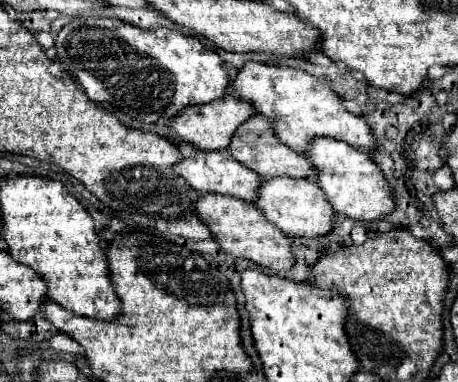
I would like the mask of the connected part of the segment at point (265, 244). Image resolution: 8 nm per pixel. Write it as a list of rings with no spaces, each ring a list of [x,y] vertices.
[[[201,194],[195,200],[193,208],[197,218],[209,228],[213,240],[217,240],[219,248],[225,254],[253,260],[255,264],[269,268],[273,272],[283,272],[291,268],[295,256],[291,254],[289,240],[277,226],[271,226],[265,222],[265,218],[259,214],[259,210],[255,210],[251,202],[231,198],[231,196],[219,196],[219,194]]]

